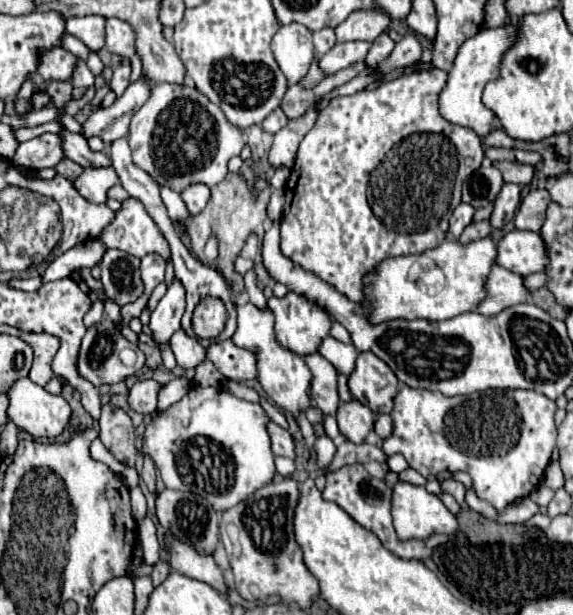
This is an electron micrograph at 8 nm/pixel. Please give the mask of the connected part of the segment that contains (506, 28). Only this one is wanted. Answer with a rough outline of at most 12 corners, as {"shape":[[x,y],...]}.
{"shape":[[521,17],[481,29],[461,45],[439,95],[441,115],[493,131],[481,103],[487,81],[519,37]]}

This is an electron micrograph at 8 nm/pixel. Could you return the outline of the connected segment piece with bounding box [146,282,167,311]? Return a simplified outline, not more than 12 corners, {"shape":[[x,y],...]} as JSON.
{"shape":[[161,282],[151,293],[146,305],[155,309],[166,291],[167,285]]}

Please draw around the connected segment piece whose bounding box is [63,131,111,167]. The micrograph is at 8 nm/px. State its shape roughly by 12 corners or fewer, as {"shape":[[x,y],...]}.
{"shape":[[63,133],[65,157],[81,167],[107,167],[105,151],[91,151],[87,141]]}

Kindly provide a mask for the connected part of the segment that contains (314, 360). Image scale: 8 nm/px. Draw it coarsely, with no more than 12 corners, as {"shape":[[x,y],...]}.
{"shape":[[319,353],[305,357],[311,399],[325,415],[339,409],[337,369]]}

